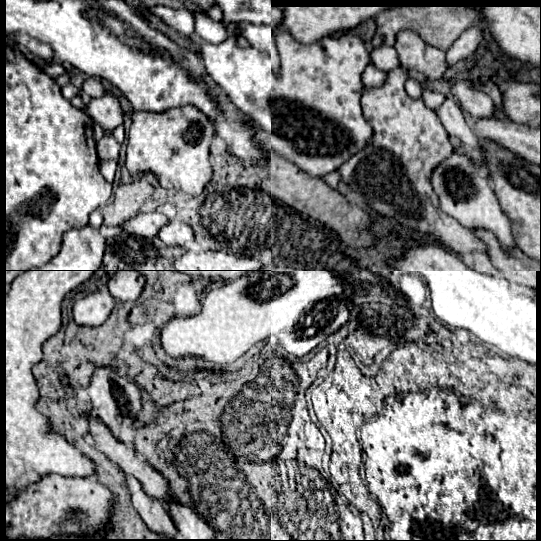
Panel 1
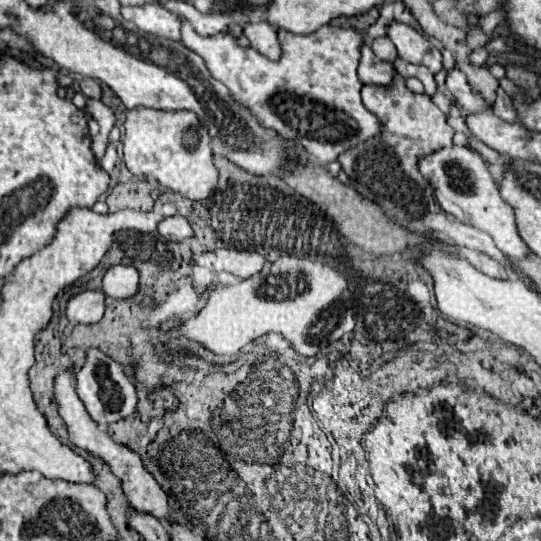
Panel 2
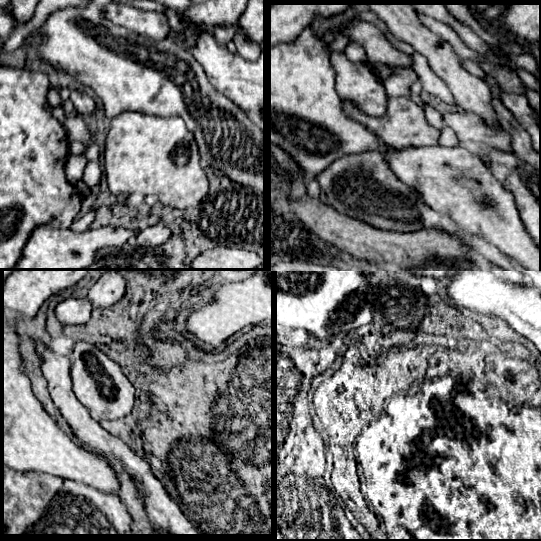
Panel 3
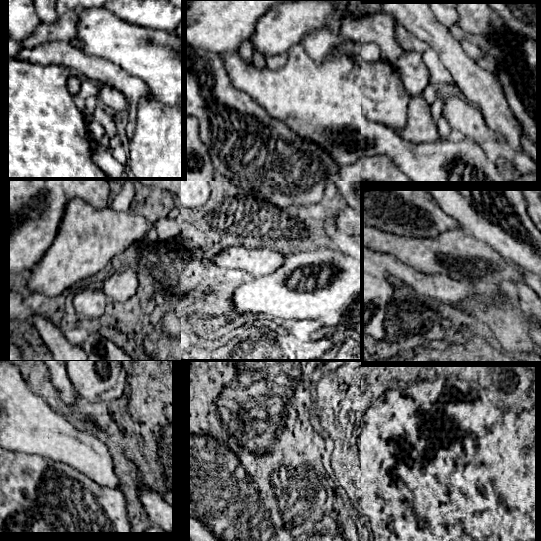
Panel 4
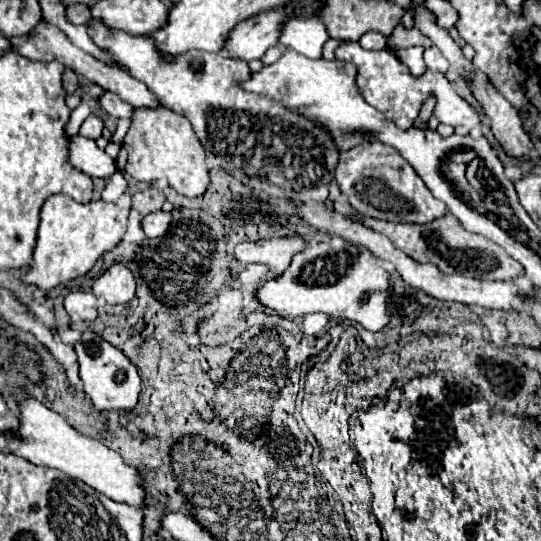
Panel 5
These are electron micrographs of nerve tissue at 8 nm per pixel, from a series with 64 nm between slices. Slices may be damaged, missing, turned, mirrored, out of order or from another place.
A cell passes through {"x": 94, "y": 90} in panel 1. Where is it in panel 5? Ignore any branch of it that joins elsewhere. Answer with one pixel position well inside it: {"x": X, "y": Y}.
{"x": 110, "y": 102}

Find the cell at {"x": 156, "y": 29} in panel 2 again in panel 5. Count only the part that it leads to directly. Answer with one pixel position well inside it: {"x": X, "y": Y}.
{"x": 146, "y": 16}

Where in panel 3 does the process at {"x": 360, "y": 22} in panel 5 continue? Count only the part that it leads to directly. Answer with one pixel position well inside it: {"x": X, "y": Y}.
{"x": 380, "y": 51}

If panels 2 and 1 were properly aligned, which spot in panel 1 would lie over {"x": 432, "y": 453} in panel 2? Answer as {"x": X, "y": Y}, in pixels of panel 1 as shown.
{"x": 428, "y": 451}

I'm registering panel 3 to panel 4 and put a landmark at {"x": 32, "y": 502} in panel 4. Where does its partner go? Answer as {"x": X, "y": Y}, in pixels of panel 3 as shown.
{"x": 43, "y": 520}

